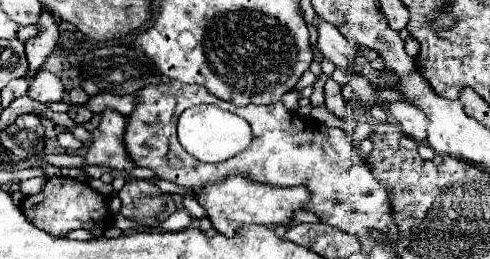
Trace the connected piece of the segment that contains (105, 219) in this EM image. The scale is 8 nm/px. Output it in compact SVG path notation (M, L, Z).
M67 176L47 178L47 182L39 194L25 196L25 200L21 202L21 210L31 224L49 232L55 238L65 238L65 234L69 234L75 228L85 228L85 230L103 228L105 230L105 228L113 226L111 224L113 212L109 208L107 196L95 192L87 182L67 178Z

